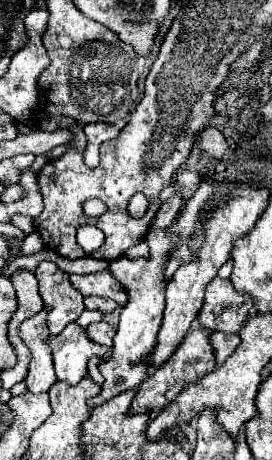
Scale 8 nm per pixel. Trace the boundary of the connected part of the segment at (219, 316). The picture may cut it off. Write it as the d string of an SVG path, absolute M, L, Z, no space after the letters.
M213 278L205 290L205 302L199 312L199 324L219 332L239 332L251 312L251 296L235 294L231 280Z

